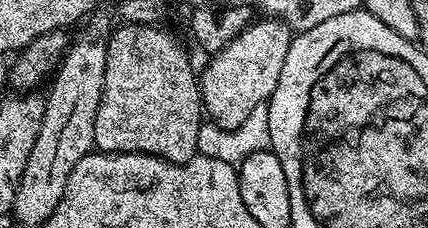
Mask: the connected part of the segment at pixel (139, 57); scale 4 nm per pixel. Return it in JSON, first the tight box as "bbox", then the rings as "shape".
{"bbox":[94,25,202,163],"shape":[[[120,25],[117,31],[111,32],[106,53],[106,81],[102,89],[102,101],[98,105],[98,117],[94,117],[94,147],[98,151],[121,151],[122,153],[142,153],[143,155],[157,155],[171,163],[189,163],[198,153],[198,129],[202,122],[202,104],[200,102],[200,84],[197,72],[192,72],[192,63],[186,56],[180,55],[180,47],[168,35],[155,35],[152,29],[145,29],[139,25]]]}

